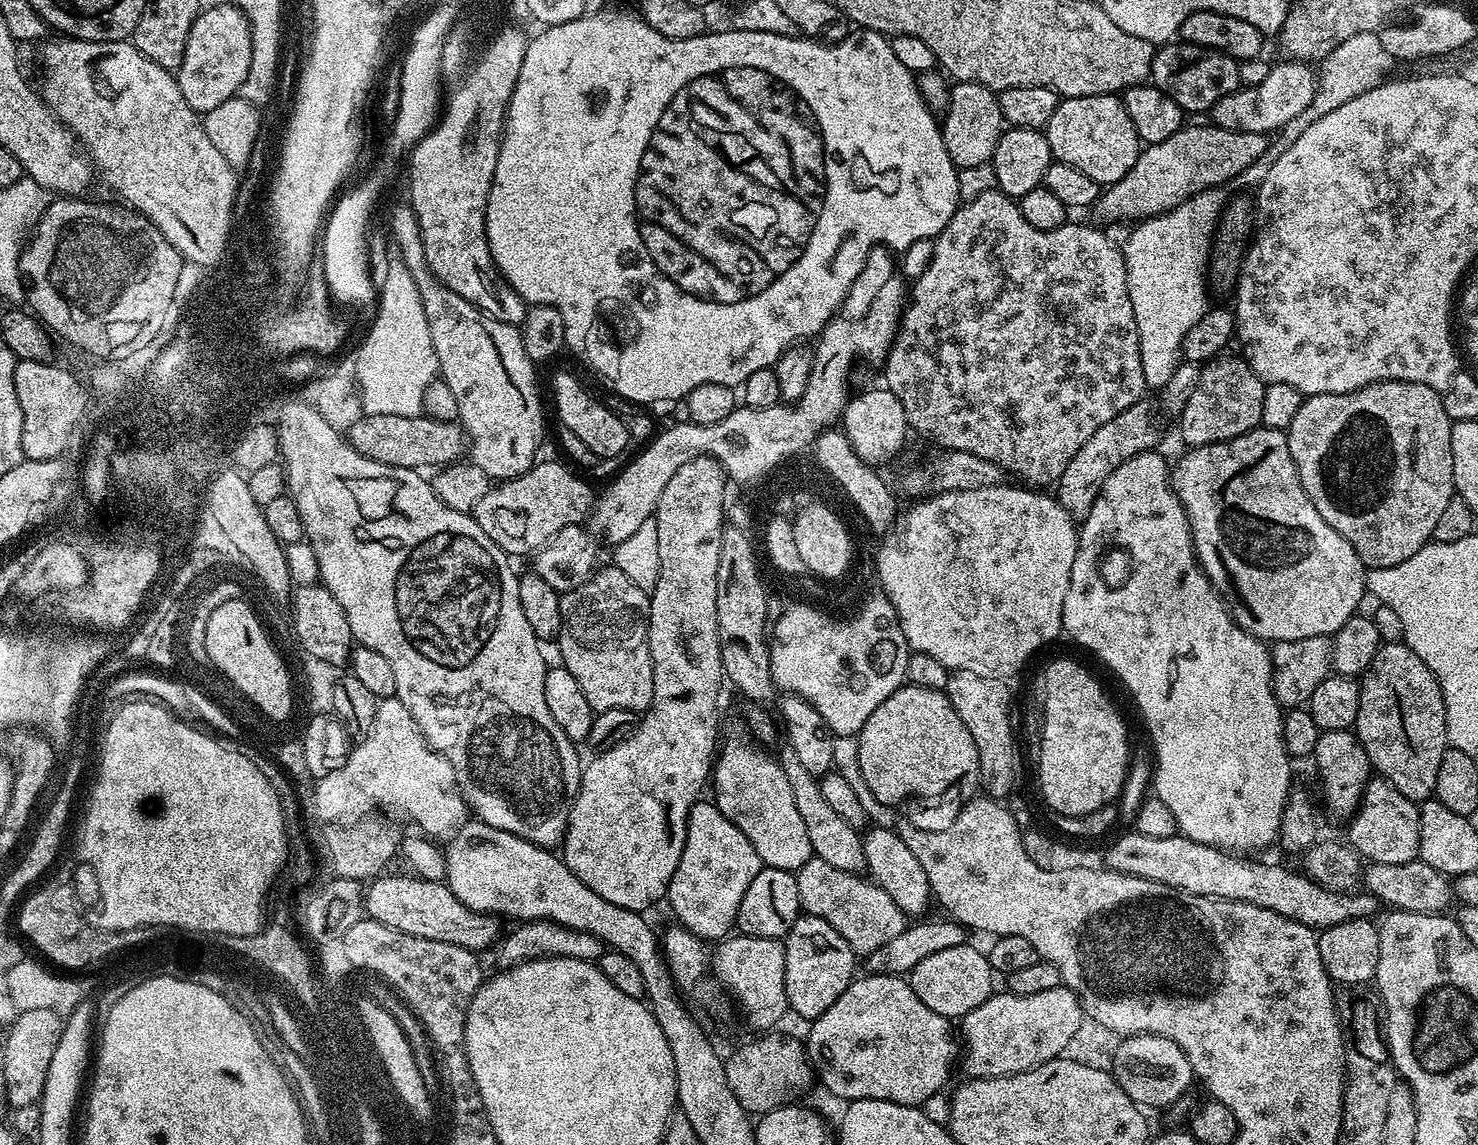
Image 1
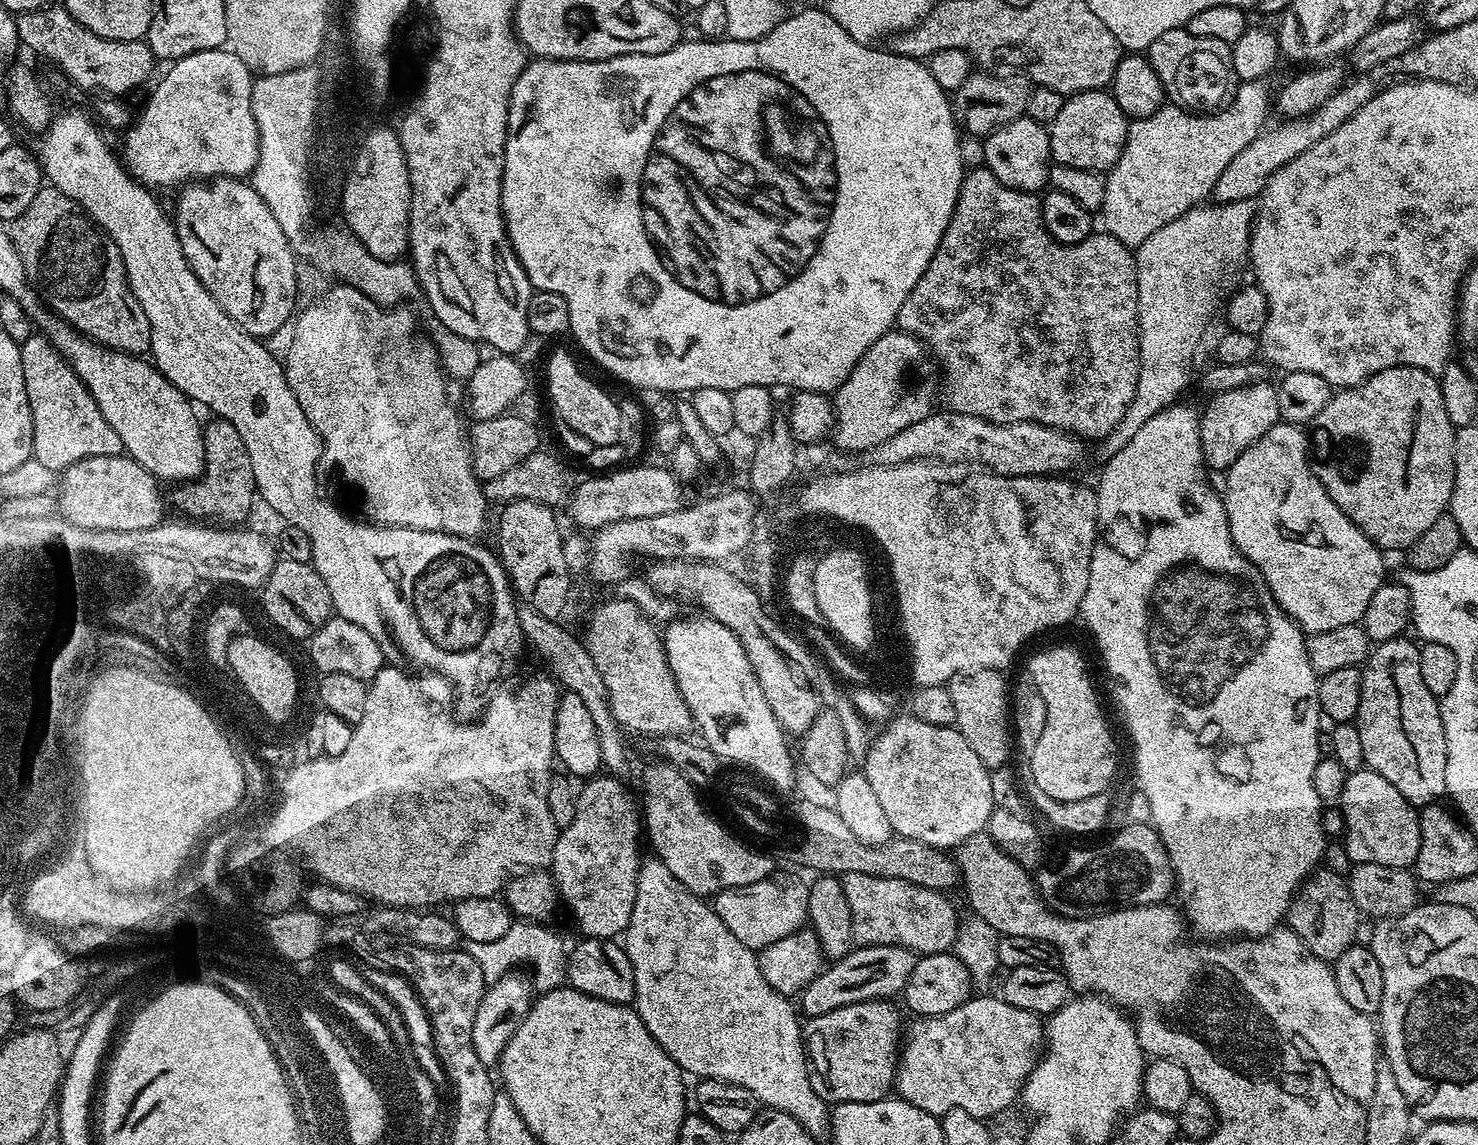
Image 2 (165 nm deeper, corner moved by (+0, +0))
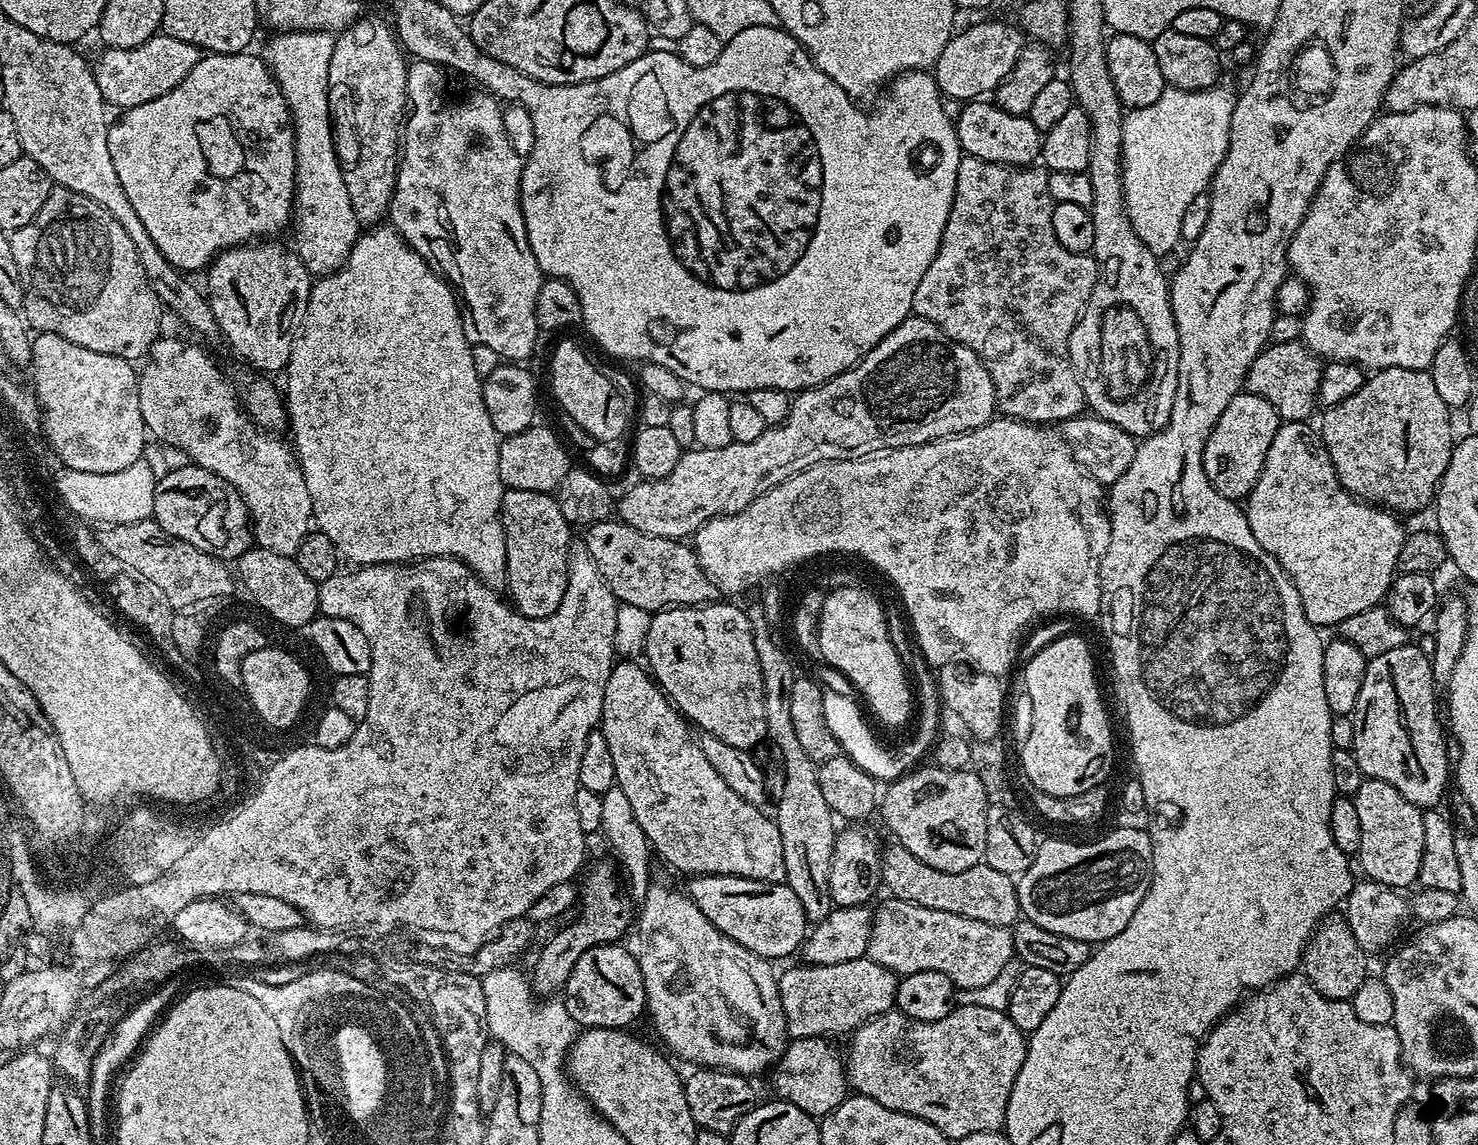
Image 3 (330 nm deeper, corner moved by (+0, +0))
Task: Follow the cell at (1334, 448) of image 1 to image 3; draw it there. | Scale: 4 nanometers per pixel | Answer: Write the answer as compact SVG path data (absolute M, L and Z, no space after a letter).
M1382 368L1373 371L1365 379L1364 385L1358 390L1358 394L1350 394L1350 398L1346 398L1346 402L1338 402L1323 414L1325 415L1324 421L1318 424L1318 431L1320 437L1324 439L1324 445L1330 454L1330 462L1338 474L1340 484L1350 495L1369 504L1389 509L1397 514L1420 512L1427 504L1429 507L1435 501L1436 490L1440 487L1440 480L1446 474L1446 466L1450 466L1450 458L1452 457L1454 447L1454 435L1452 436L1453 413L1446 406L1446 402L1442 402L1437 388L1434 387L1434 378L1432 377L1431 371L1402 370L1401 368Z

